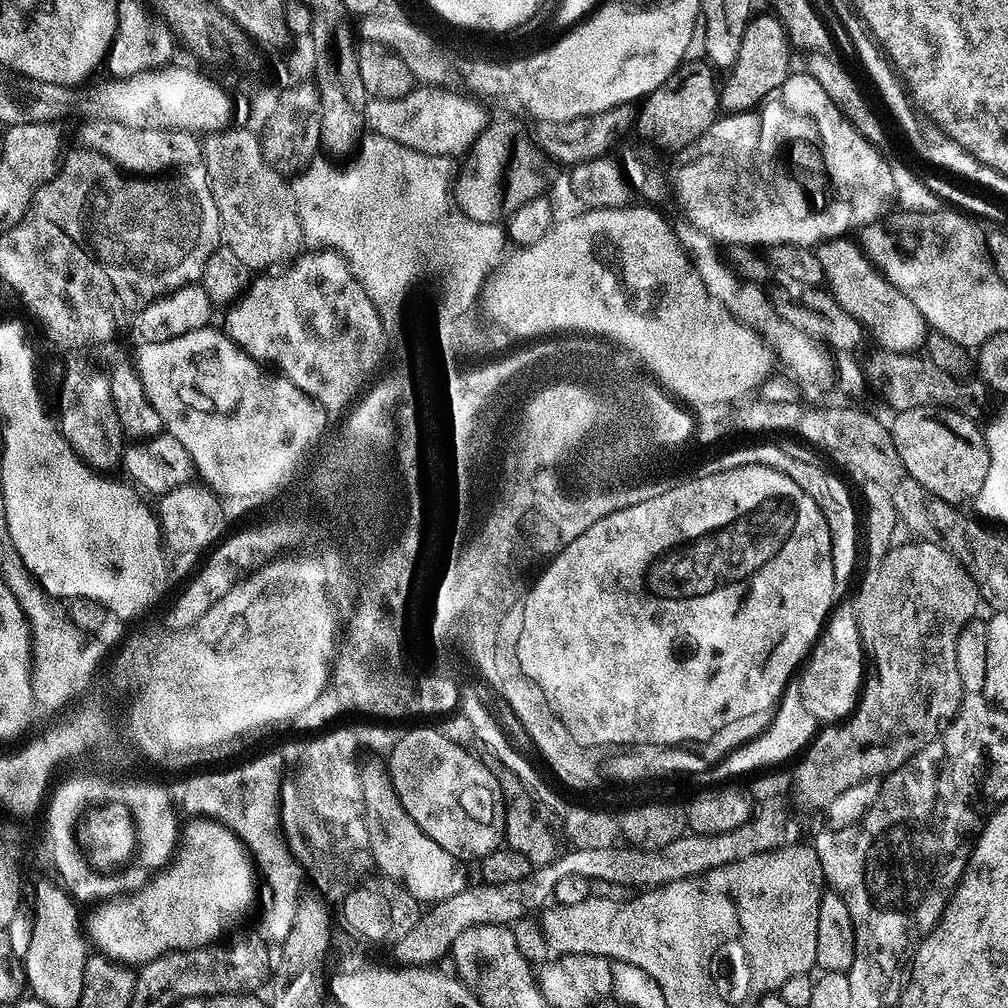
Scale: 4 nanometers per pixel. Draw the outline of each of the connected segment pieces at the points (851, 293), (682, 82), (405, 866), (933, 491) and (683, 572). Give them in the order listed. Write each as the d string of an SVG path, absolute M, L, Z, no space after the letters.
M837 238L822 240L815 245L818 262L822 262L824 276L828 286L832 286L831 295L850 314L876 336L881 349L890 352L915 353L923 349L930 326L925 323L924 315L898 290L883 272L869 259L867 252L855 239Z
M707 59L688 60L666 83L645 96L638 108L638 126L649 136L647 139L666 148L691 149L703 138L721 111L716 75L717 69Z
M387 767L366 768L361 780L366 821L368 820L366 847L372 852L373 865L377 869L380 867L387 879L402 885L424 906L433 906L468 888L470 881L464 877L464 872L460 869L463 867L456 857L442 850L442 846L438 846L438 842L427 836L414 822L414 818L406 814L388 776Z
M911 408L893 417L890 427L894 446L908 473L928 493L948 504L960 506L963 500L975 501L990 470L990 454L981 425L953 408Z
M740 462L732 470L723 470L706 478L694 478L692 481L682 482L681 485L674 486L672 490L666 490L666 494L661 494L659 498L648 497L646 503L639 504L637 508L628 508L628 512L620 512L620 516L612 516L612 520L608 520L605 524L596 524L596 528L591 527L579 537L572 549L574 549L573 552L568 550L563 553L564 561L560 565L555 565L552 576L542 574L540 579L540 597L536 599L534 627L530 632L532 652L530 651L528 672L534 677L534 682L540 683L542 690L548 692L548 697L556 700L560 712L564 712L564 720L572 724L572 732L576 732L580 740L588 740L588 744L596 744L596 740L688 740L688 736L708 736L712 728L721 728L721 725L728 724L728 721L736 720L744 711L768 708L766 702L772 704L774 695L782 697L784 689L792 680L794 676L792 664L800 666L805 663L810 652L810 642L817 639L818 626L825 623L826 617L832 612L838 600L836 596L838 585L834 582L830 530L822 510L814 502L814 498L810 498L810 494L806 494L806 490L802 490L802 486L794 482L791 474L770 470L770 466L750 466Z

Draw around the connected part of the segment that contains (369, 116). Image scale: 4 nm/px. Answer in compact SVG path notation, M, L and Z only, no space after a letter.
M416 86L410 94L402 98L371 97L364 108L364 123L369 133L390 138L407 148L413 148L419 152L434 154L435 156L447 156L449 158L463 157L471 149L472 144L482 134L482 130L488 127L490 115L471 95L463 96L459 90L451 87L427 87Z

